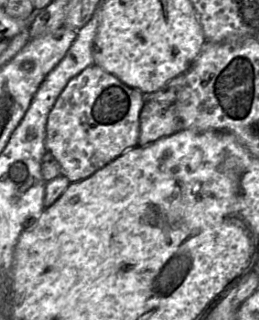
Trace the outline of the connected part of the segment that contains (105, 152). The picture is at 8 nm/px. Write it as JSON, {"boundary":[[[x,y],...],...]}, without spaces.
{"boundary":[[[93,65],[72,78],[51,109],[47,124],[45,146],[59,162],[61,175],[70,182],[83,180],[101,169],[126,150],[138,145],[139,116],[147,96],[122,83],[117,77]]]}

